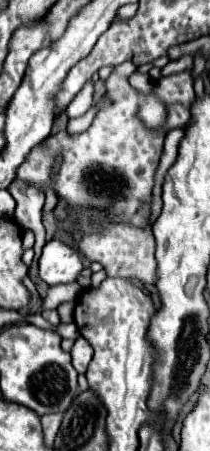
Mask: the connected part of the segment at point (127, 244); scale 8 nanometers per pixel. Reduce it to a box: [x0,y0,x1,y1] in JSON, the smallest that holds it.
[16,63,194,285]

